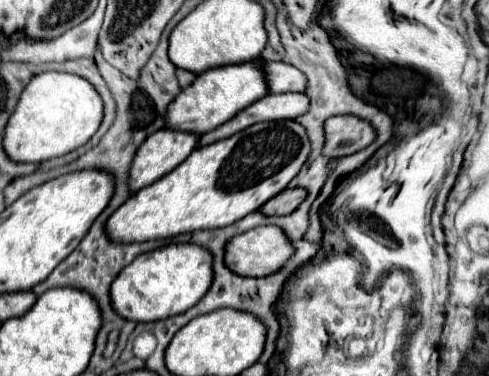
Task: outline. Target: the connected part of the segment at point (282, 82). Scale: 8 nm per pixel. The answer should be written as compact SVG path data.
M265 61L265 73L267 73L271 93L287 93L287 91L303 93L307 87L305 75L289 63Z

